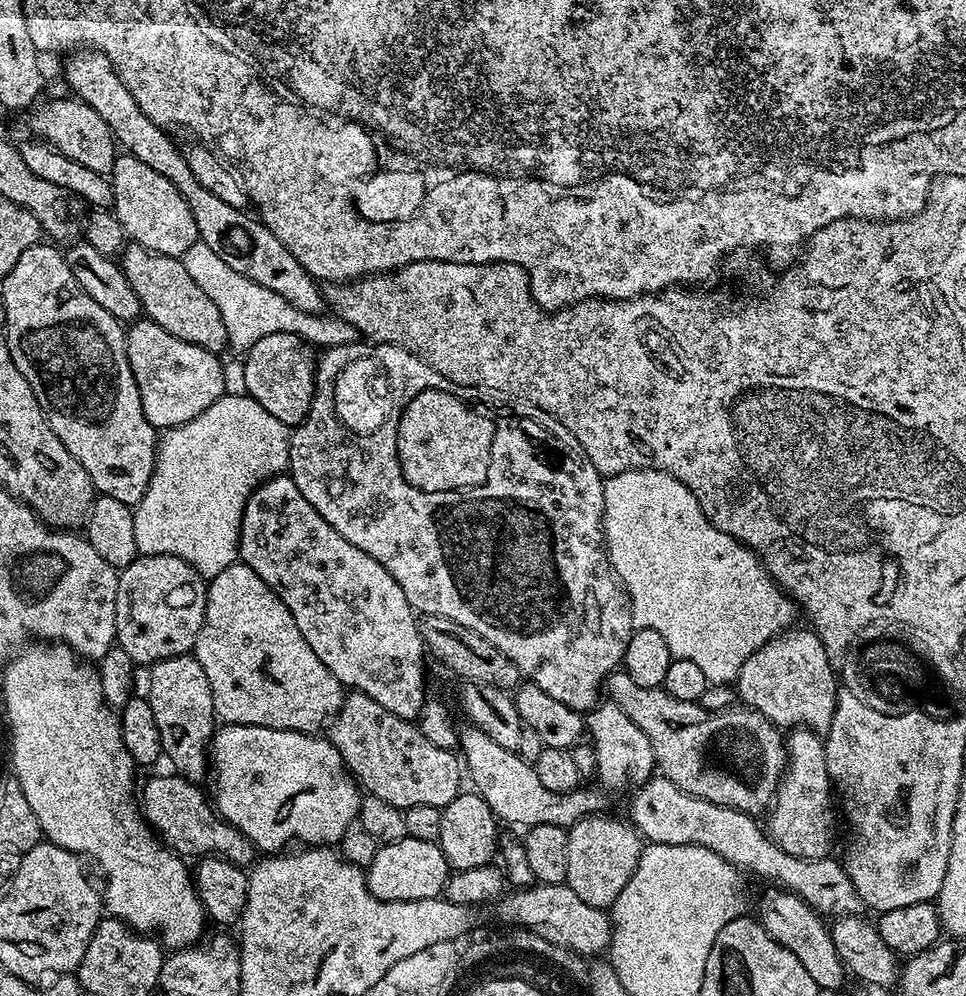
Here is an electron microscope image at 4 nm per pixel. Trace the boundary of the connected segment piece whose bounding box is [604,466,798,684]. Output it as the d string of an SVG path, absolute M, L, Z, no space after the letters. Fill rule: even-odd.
M651 466L631 468L620 472L617 476L609 476L604 480L604 543L608 549L608 563L612 565L612 571L616 579L624 585L628 594L628 602L632 605L632 623L636 628L649 628L658 630L666 646L670 646L670 654L677 660L695 662L706 674L709 684L728 684L735 681L737 672L740 671L742 662L750 658L754 650L758 650L767 640L779 636L781 632L793 627L792 620L798 616L798 608L791 596L787 595L783 588L773 580L772 575L764 569L760 563L760 557L747 548L745 544L739 544L733 536L718 530L708 520L708 515L702 510L698 498L689 490L682 481L668 472L661 472L660 469Z

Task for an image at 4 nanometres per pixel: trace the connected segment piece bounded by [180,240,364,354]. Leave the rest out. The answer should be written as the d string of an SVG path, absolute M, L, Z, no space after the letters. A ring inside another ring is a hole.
M196 241L194 246L184 252L180 258L183 266L190 273L190 278L205 291L206 296L218 307L222 316L227 334L227 347L236 351L233 353L244 354L254 343L269 334L286 333L300 336L311 347L330 350L350 344L360 344L363 341L361 331L356 326L351 326L345 320L330 314L320 315L298 310L291 306L280 294L258 286L242 274L237 274L230 266L219 258L218 254L205 243ZM240 352L240 353L238 353Z

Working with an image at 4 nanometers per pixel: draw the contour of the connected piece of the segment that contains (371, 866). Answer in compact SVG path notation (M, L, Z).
M402 836L377 847L374 858L366 865L366 883L370 894L379 900L431 900L444 891L444 884L450 875L446 858L439 843L431 840L419 840L413 836Z

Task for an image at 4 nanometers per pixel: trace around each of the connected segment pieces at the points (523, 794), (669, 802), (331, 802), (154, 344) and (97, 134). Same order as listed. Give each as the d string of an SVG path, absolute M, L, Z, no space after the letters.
M471 726L465 727L458 736L458 748L462 753L466 772L472 775L471 787L490 806L497 821L508 824L549 824L567 829L586 814L600 814L605 811L604 796L592 788L581 786L575 792L555 792L546 790L542 782L538 782L535 767L524 760L516 752L506 750L494 742L482 730Z
M653 776L631 796L629 819L649 843L702 845L743 871L750 870L768 880L778 880L783 889L800 896L822 916L830 914L829 917L835 918L857 915L861 911L860 896L837 859L834 861L833 857L827 856L806 860L786 854L763 827L758 826L759 821L753 816L688 795L661 776Z
M224 724L217 727L212 733L210 741L210 768L216 771L216 800L214 796L214 807L220 817L226 823L232 824L242 834L246 834L252 844L264 854L276 854L287 849L291 840L301 840L304 846L336 846L340 839L348 831L350 825L358 816L358 785L351 772L344 767L344 759L338 754L338 750L327 738L320 734L309 734L307 732L291 732L290 730L278 730L266 726L250 726L249 724Z
M147 318L131 321L126 339L130 370L142 398L142 414L153 428L167 430L188 423L225 394L223 363L217 353L174 338L174 334L166 334L162 326Z
M67 99L52 100L49 104L41 103L31 113L33 114L32 128L37 132L35 135L42 138L43 143L51 144L59 152L66 154L66 158L74 158L74 162L82 162L82 166L87 166L89 170L111 173L118 155L118 145L113 140L112 132L106 126L106 122L102 122L102 114L98 114L98 110L82 103L81 100Z

